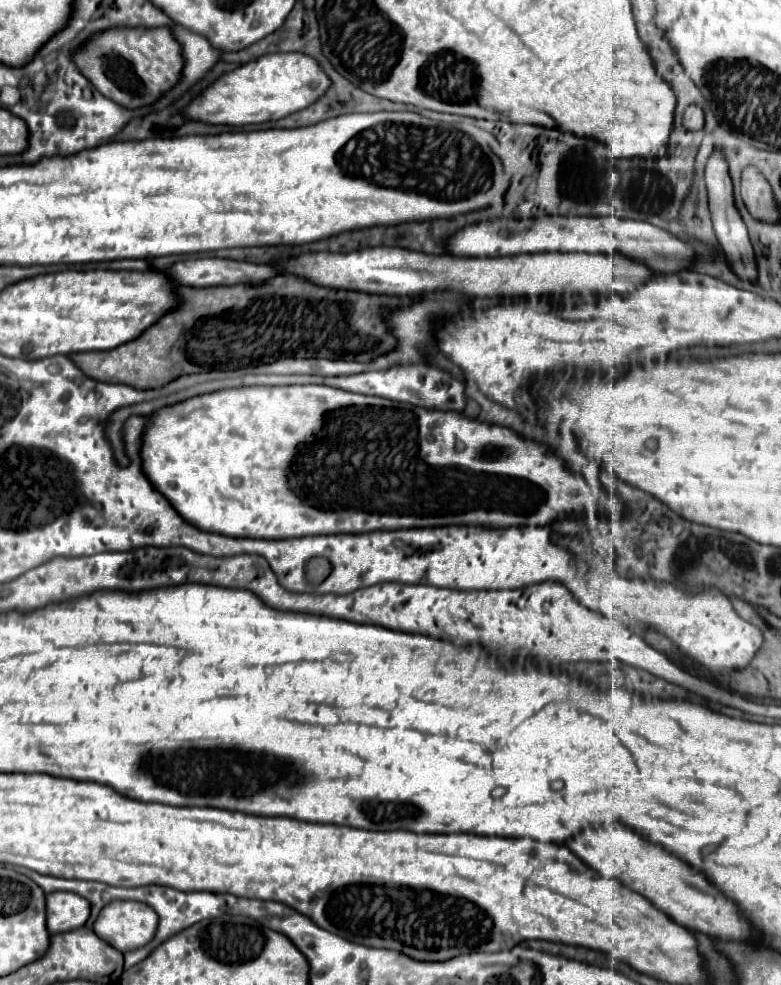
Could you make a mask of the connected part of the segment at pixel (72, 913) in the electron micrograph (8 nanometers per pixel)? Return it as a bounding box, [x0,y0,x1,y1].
[46,891,90,935]

